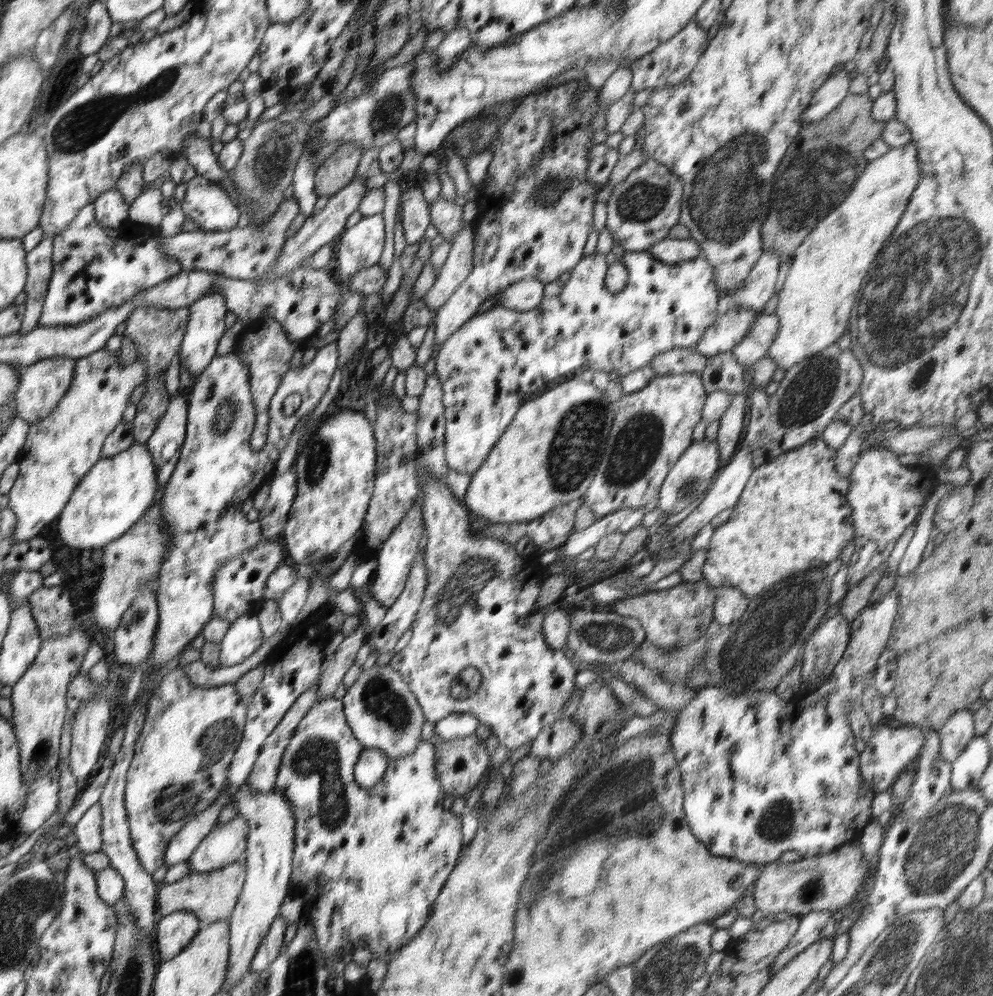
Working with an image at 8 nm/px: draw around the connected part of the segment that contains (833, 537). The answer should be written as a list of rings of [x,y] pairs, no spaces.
[[[818,436],[753,469],[728,521],[715,528],[706,547],[702,573],[712,589],[736,588],[750,600],[794,572],[804,572],[804,568],[812,568],[816,564],[825,568],[838,558],[842,549],[853,540],[855,530],[851,519],[853,510],[847,501],[850,474],[843,477],[837,473],[836,455],[837,451]]]

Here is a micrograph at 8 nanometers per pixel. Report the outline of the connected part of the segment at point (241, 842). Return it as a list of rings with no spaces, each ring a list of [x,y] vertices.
[[[239,814],[215,826],[194,850],[188,865],[192,873],[208,872],[235,862],[245,851],[249,824]]]

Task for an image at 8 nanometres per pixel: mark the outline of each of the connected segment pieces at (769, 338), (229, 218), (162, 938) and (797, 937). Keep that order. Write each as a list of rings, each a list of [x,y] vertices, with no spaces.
[[[760,313],[752,323],[748,334],[735,346],[731,353],[743,365],[750,366],[767,356],[771,342],[776,338],[779,318],[775,313]]]
[[[192,176],[180,205],[202,231],[226,231],[241,224],[240,212],[225,188],[204,176]]]
[[[177,910],[163,916],[153,935],[157,941],[157,951],[162,960],[172,960],[196,936],[200,921],[192,911]]]
[[[813,910],[800,918],[799,927],[790,939],[789,944],[786,945],[786,948],[773,961],[769,980],[772,975],[775,975],[797,954],[800,954],[800,952],[810,945],[819,942],[821,939],[820,932],[822,932],[822,928],[824,928],[826,921],[832,913],[832,910]]]

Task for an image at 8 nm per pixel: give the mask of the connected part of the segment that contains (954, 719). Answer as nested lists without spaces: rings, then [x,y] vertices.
[[[967,708],[956,712],[938,730],[940,737],[940,752],[942,758],[949,764],[963,752],[965,746],[977,734],[974,728],[974,716]]]

